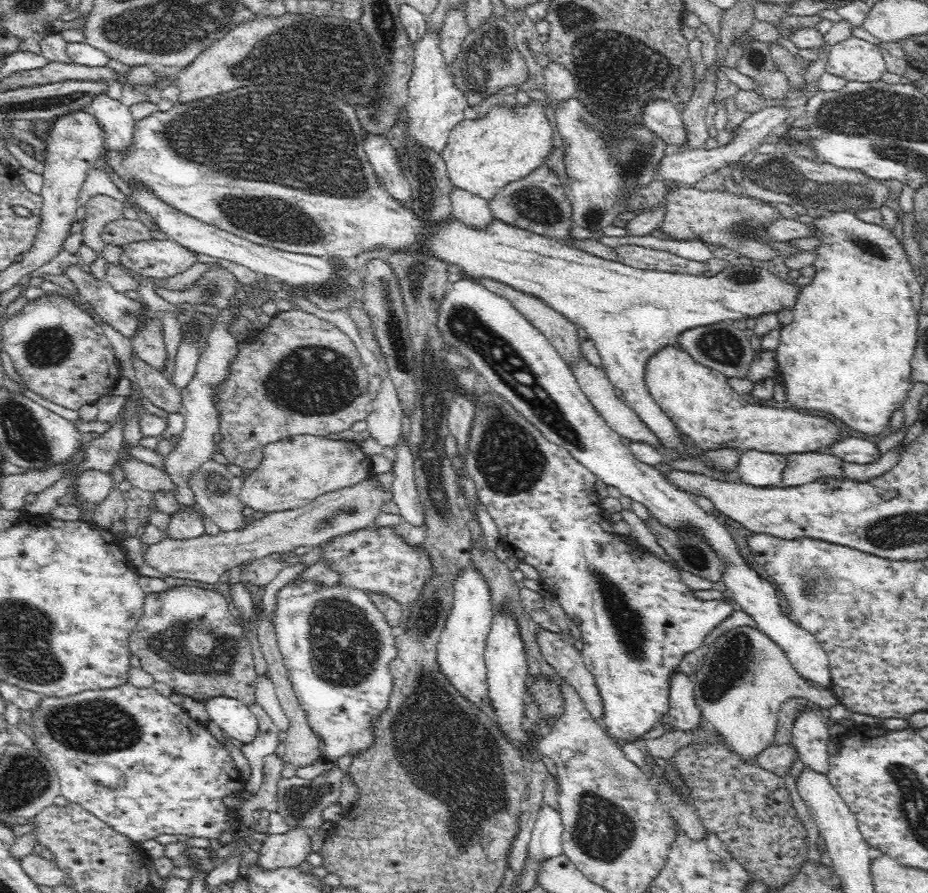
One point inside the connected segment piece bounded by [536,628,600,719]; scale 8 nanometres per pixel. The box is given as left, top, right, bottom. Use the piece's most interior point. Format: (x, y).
(558, 650)

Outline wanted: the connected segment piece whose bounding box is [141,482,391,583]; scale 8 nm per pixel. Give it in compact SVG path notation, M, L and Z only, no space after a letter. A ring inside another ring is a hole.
M362 482L353 486L334 490L320 492L315 498L312 498L307 504L299 505L292 509L276 510L266 513L262 518L248 518L246 524L240 529L234 531L221 531L218 534L208 535L208 533L200 534L190 539L170 539L163 536L162 540L154 542L154 544L141 544L141 558L145 568L151 571L160 571L167 576L176 578L187 578L190 580L198 580L206 583L216 583L220 574L227 571L228 568L236 566L243 560L252 561L255 558L269 556L271 553L287 554L293 557L294 548L298 545L315 546L329 542L333 537L344 535L365 529L365 527L374 524L375 516L383 512L379 501L384 499L390 500L389 492L381 492L377 488L373 488L370 483Z

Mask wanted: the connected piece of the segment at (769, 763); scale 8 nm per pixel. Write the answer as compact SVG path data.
M792 742L788 744L768 744L755 756L755 765L769 770L778 776L784 777L789 774L796 762L796 749Z

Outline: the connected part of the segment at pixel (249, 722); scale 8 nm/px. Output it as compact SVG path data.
M208 696L202 704L209 721L212 720L224 735L240 743L248 743L255 738L258 730L256 717L238 698Z

